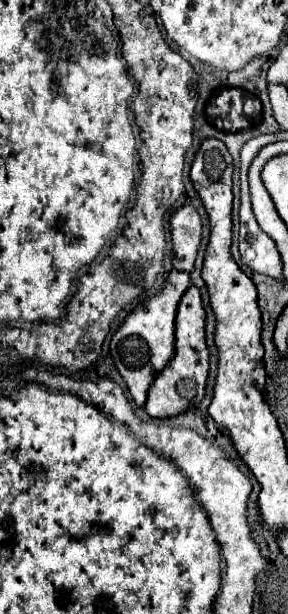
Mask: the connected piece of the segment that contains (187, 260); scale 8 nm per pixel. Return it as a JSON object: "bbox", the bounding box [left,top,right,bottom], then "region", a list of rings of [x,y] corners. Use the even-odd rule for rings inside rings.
{"bbox":[171,206,201,272],"region":[[[181,206],[173,212],[171,220],[171,242],[173,242],[173,268],[191,272],[201,242],[201,218],[193,206]]]}

